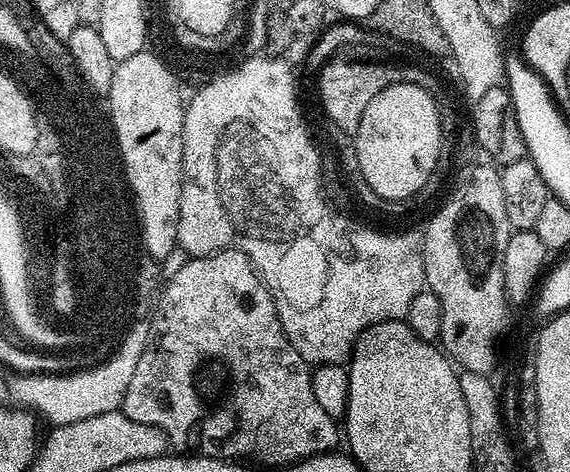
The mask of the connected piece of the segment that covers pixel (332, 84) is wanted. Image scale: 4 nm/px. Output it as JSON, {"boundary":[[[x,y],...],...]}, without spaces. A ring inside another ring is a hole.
{"boundary":[[[332,58],[318,69],[319,76],[319,104],[323,107],[323,112],[336,124],[340,133],[354,134],[357,126],[361,122],[361,114],[365,114],[365,106],[394,84],[416,84],[425,90],[435,92],[441,97],[442,111],[447,118],[456,119],[457,112],[452,101],[450,92],[431,72],[426,72],[423,68],[414,68],[411,64],[391,64],[395,62],[368,62],[363,58],[355,60],[339,60],[343,58]]]}

